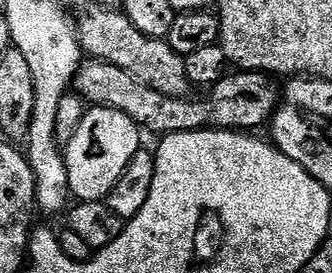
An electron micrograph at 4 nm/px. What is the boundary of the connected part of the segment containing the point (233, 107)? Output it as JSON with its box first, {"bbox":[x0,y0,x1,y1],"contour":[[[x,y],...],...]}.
{"bbox":[73,58,281,137],"contour":[[[84,58],[79,64],[73,84],[74,94],[86,99],[88,104],[97,107],[108,107],[125,113],[144,132],[152,131],[156,137],[202,131],[204,129],[222,129],[224,131],[254,132],[254,127],[270,124],[281,102],[281,87],[266,71],[241,71],[228,73],[221,81],[206,88],[205,93],[182,99],[165,97],[149,85],[141,85],[137,77],[109,65],[109,61]]]}

